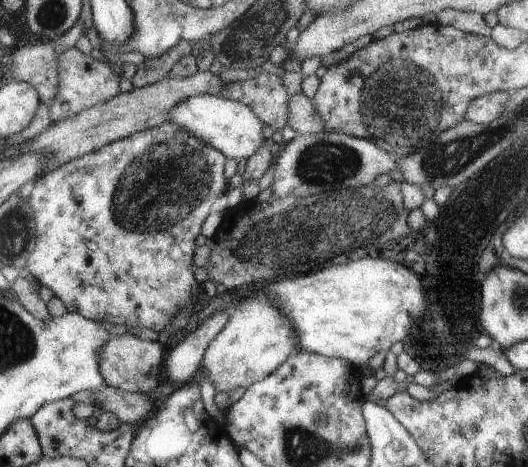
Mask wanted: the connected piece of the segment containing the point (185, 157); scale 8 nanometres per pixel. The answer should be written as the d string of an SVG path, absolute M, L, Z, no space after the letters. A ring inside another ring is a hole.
M163 122L160 125L152 126L148 129L132 133L131 136L111 141L103 147L90 153L74 158L60 167L40 176L31 185L28 194L28 203L32 207L32 217L34 217L34 231L36 231L36 243L34 249L30 251L26 259L26 269L33 279L42 287L48 287L54 296L58 297L65 305L66 312L79 313L88 320L103 323L114 323L131 327L146 327L156 334L162 331L170 319L180 311L192 305L198 297L198 283L194 279L194 267L192 267L192 257L194 257L194 237L200 231L202 219L210 213L212 201L222 193L226 187L226 181L222 177L222 167L224 167L224 154L212 146L198 141L196 137L188 135L186 131L176 129L174 123Z

